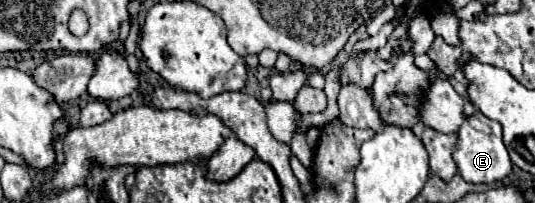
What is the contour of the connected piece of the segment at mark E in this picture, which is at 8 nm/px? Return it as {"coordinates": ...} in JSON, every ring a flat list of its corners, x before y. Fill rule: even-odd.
{"coordinates":[[477,110,473,116,465,118,461,128,457,130,457,136,459,136,459,144,457,144,455,160,463,180,473,184,493,184,511,174,513,164,511,164,507,146,503,144,503,128,499,122,489,120]]}

